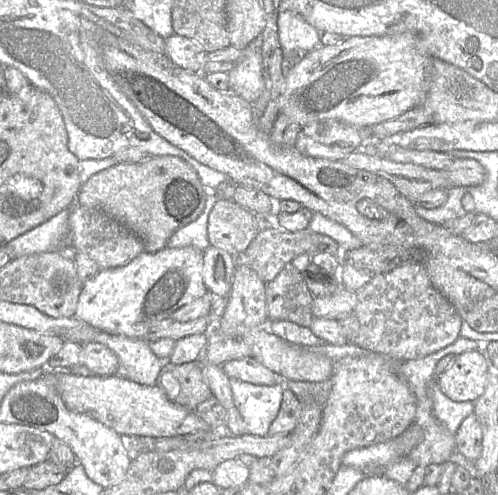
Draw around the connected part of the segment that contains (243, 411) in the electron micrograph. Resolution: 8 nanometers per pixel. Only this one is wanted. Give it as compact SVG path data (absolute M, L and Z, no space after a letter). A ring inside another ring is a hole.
M230 378L234 403L246 426L247 434L265 437L279 412L284 384L255 385Z

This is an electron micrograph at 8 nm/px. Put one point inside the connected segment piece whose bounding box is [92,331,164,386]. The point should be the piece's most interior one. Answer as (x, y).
(138, 363)

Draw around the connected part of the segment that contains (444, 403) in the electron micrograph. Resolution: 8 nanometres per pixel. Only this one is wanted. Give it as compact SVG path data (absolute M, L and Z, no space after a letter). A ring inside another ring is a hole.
M437 381L430 383L434 417L452 434L455 434L462 421L474 412L474 402L455 402L439 388Z

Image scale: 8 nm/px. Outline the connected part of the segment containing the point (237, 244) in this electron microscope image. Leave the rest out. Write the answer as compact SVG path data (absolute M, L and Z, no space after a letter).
M218 199L208 218L210 246L229 254L244 253L260 230L257 215L232 200Z

